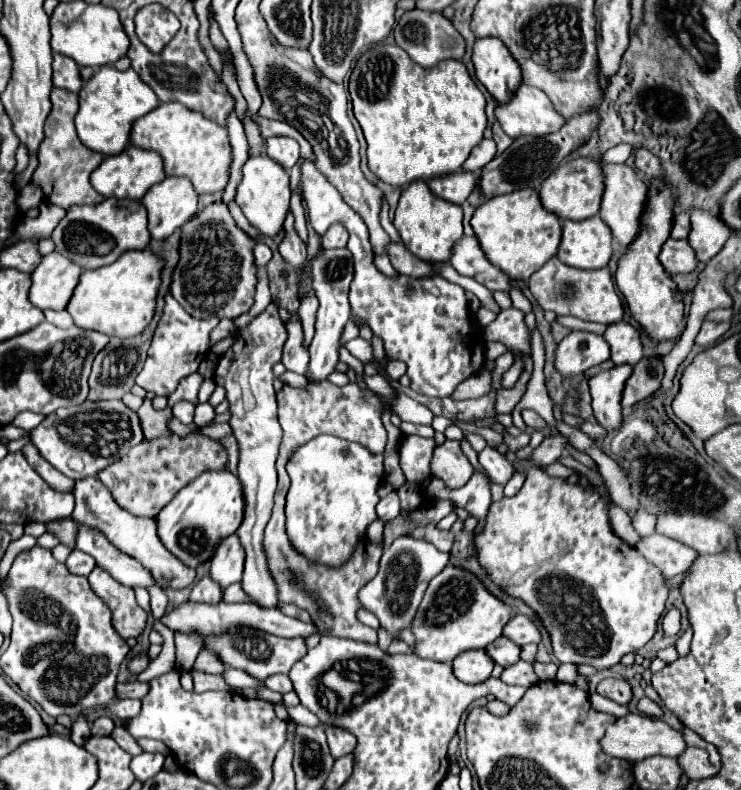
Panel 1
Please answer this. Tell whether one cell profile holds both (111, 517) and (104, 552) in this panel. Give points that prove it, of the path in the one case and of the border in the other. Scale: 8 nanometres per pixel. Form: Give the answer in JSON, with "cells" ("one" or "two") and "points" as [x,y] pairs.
{"cells":"two","points":[[76,522],[81,521],[104,532],[114,547],[117,547],[127,556],[132,556],[149,571],[149,574],[156,582],[155,586]]}

